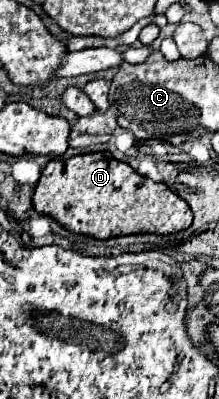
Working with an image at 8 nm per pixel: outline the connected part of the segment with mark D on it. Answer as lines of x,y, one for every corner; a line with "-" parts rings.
106,151
48,161
34,189
32,205
68,231
94,239
139,233
168,235
192,225
192,209
184,199
164,183
138,175
130,165
116,161

